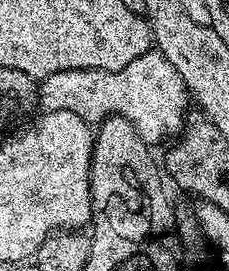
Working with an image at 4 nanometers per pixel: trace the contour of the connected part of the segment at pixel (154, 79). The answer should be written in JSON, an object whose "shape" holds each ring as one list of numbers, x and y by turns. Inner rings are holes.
{"shape":[[151,48,145,54,136,56,132,64,128,64,119,70,61,70,52,72,52,76,41,79,37,83,38,87,38,106,43,111,51,110,52,112,74,112,88,123,97,124,104,118,110,117,111,114,119,114,148,144,162,142,173,139,181,135,182,127,186,121,188,113,188,95,186,85,172,68,170,61,163,56,157,48]]}

